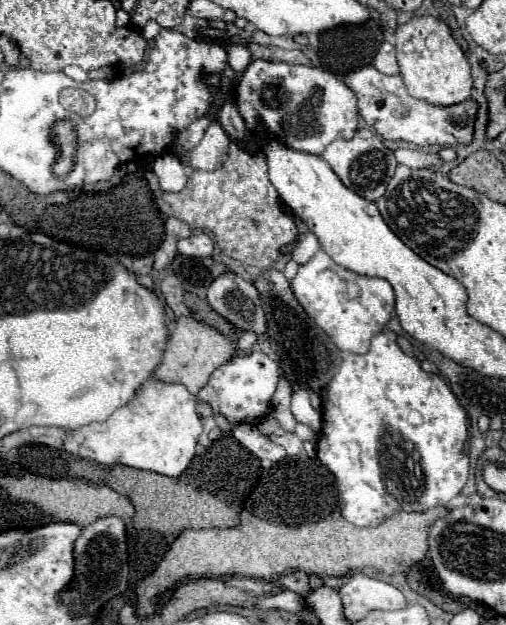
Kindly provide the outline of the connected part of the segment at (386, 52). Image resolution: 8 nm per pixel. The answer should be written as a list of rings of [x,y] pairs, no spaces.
[[[384,41],[370,65],[374,65],[384,75],[398,75],[398,63],[396,63],[396,49],[394,49],[394,45]]]

